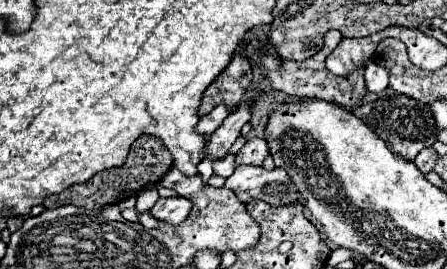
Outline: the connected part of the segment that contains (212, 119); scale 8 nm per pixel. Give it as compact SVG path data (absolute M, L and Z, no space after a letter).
M217 105L209 115L201 117L201 121L197 123L197 133L201 133L201 135L213 133L223 123L223 119L227 117L227 111L229 111L227 105Z

